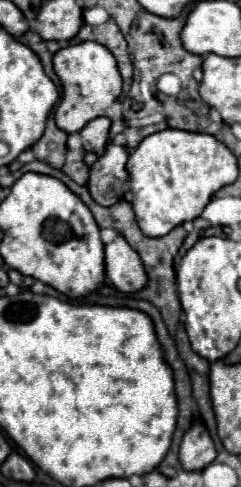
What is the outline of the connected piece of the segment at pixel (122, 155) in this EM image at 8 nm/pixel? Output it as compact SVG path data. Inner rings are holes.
M108 144L104 154L92 164L88 190L102 206L112 206L124 198L128 190L128 150L118 144Z

